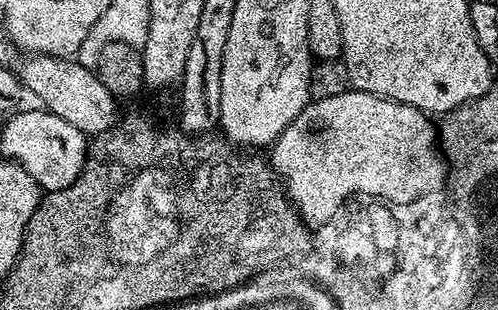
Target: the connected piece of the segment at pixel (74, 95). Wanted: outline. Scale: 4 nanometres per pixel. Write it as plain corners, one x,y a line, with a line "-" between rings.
28,55
27,61
17,68
17,75
23,81
23,87
40,100
46,111
57,114
57,118
65,118
81,130
84,136
94,138
111,131
121,119
120,101
99,80
92,69
80,64
78,59
61,57

